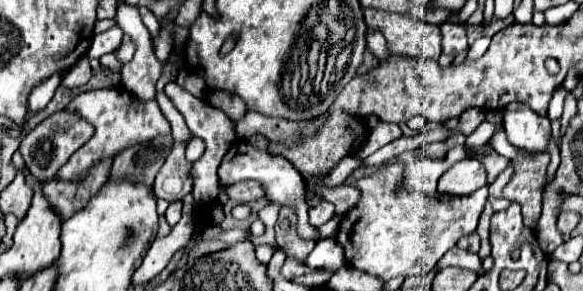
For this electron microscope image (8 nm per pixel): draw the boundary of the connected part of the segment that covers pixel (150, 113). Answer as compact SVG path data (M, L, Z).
M109 87L109 89L79 93L77 97L71 99L71 103L67 105L65 111L77 113L79 117L83 117L87 123L91 123L95 127L95 133L55 173L55 177L53 177L55 181L81 181L83 177L89 175L89 169L93 165L101 163L103 159L113 159L121 151L133 147L141 141L149 141L157 135L169 135L171 133L171 125L169 125L167 117L163 115L163 111L159 109L157 101L155 99L153 101L141 101L135 95L131 95L125 87Z

